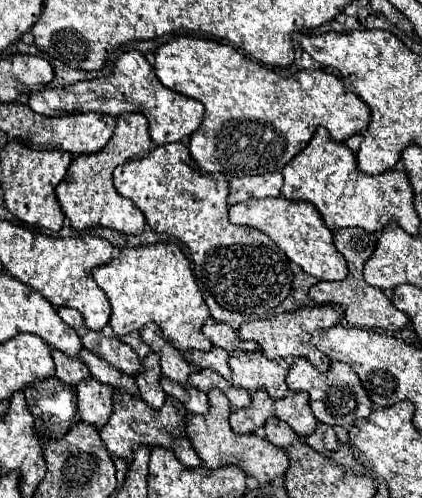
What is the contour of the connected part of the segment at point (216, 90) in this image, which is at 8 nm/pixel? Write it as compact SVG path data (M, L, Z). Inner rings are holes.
M178 36L156 52L154 72L158 80L174 92L196 98L204 104L206 114L202 126L190 136L190 156L204 172L222 172L226 176L258 176L274 170L282 170L296 154L300 154L310 142L318 126L330 132L334 142L346 142L354 134L364 134L372 114L366 102L350 92L342 80L330 72L300 70L290 76L280 76L272 68L258 64L228 44L216 40Z

